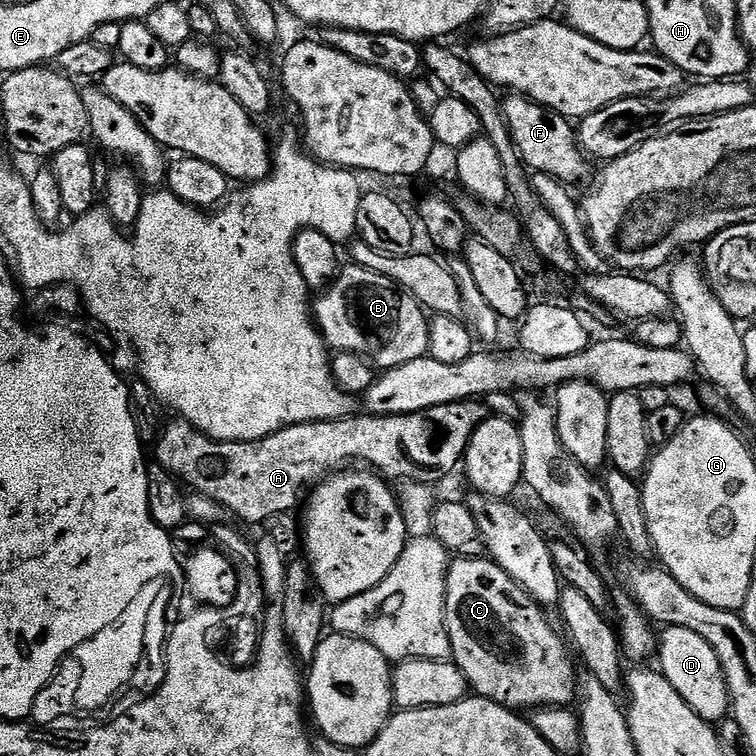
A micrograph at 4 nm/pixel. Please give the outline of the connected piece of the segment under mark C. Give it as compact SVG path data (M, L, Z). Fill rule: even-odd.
M456 558L451 561L448 593L444 596L444 625L452 643L450 660L460 667L475 695L485 696L495 704L513 710L563 708L577 699L578 680L576 684L572 656L547 615L549 613L523 588L519 588L510 574L506 574L506 570L502 570L492 559Z

